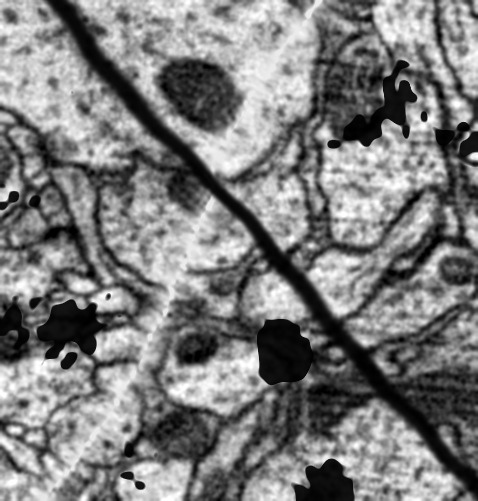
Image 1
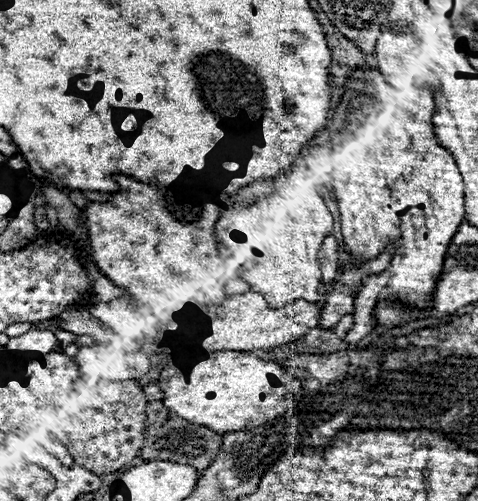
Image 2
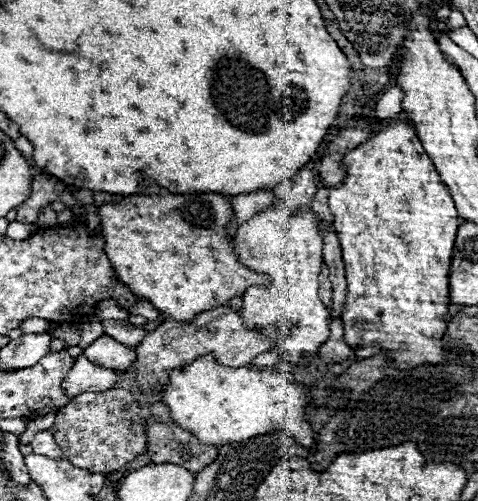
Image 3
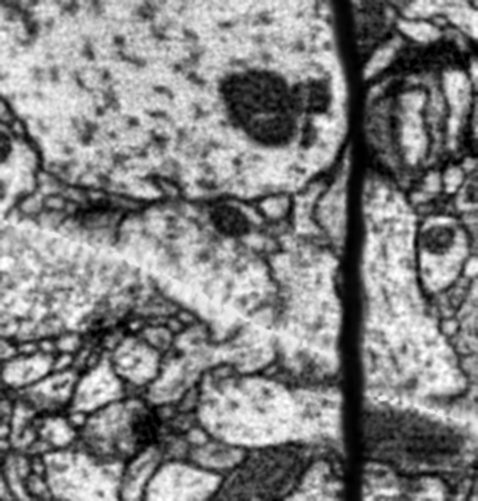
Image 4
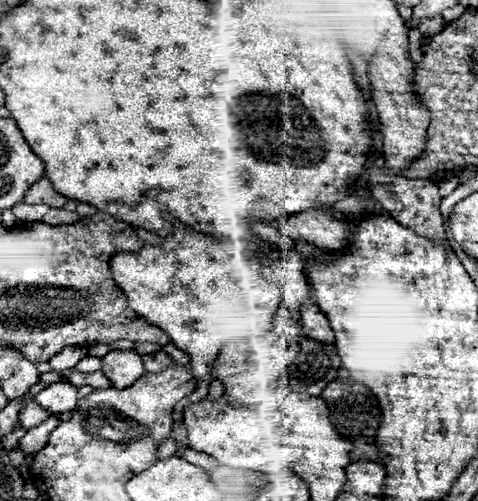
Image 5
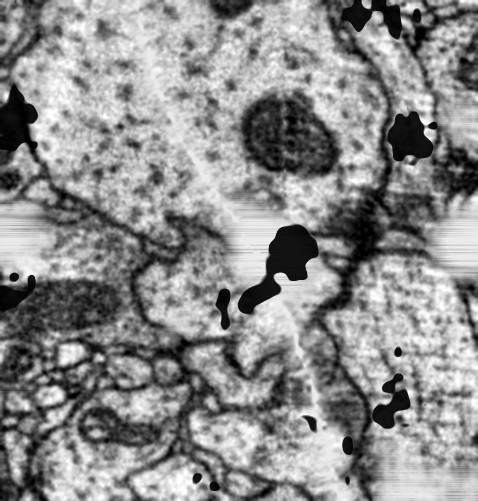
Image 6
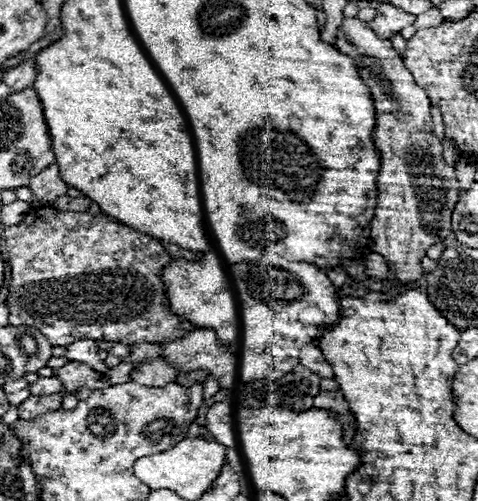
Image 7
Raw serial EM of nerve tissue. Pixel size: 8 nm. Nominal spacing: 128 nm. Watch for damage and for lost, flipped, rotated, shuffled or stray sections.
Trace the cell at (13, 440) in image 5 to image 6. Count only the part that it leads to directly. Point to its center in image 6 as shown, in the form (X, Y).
(29, 424)

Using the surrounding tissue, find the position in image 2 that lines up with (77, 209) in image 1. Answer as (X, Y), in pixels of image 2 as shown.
(63, 218)

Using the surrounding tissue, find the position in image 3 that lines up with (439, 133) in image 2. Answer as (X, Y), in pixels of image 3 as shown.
(433, 139)

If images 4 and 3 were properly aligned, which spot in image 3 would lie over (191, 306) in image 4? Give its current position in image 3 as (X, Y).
(162, 309)

